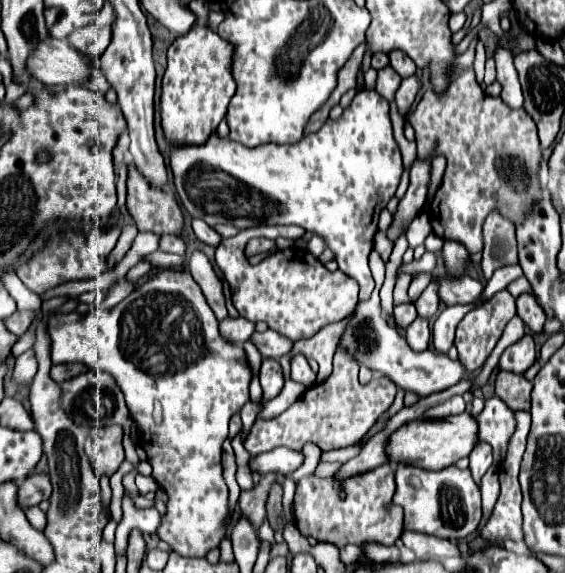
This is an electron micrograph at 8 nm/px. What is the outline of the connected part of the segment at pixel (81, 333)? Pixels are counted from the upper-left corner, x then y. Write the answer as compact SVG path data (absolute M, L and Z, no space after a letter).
M165 269L165 271L157 271L153 273L141 287L137 287L129 297L125 297L121 303L117 303L113 309L95 309L93 313L79 315L79 313L57 313L57 315L49 315L47 319L47 333L51 337L51 361L55 365L59 363L75 363L81 361L93 369L111 373L115 377L115 381L119 383L121 391L125 393L125 401L127 407L131 411L131 417L139 423L139 445L147 451L149 463L153 467L153 479L159 483L159 487L167 493L167 513L163 515L163 523L157 527L157 537L161 541L165 541L173 553L179 553L181 557L205 557L211 549L219 547L221 539L227 537L229 533L229 525L227 519L231 515L229 511L229 489L225 485L223 479L223 465L221 465L221 445L227 437L227 429L229 429L229 419L233 413L241 411L241 407L245 405L245 401L249 401L249 383L251 383L251 367L245 359L245 351L233 343L227 343L225 339L221 339L219 335L219 323L211 311L211 307L207 305L207 299L201 291L201 287L195 283L195 279L191 277L191 273L187 269L181 271L173 271L173 269Z

